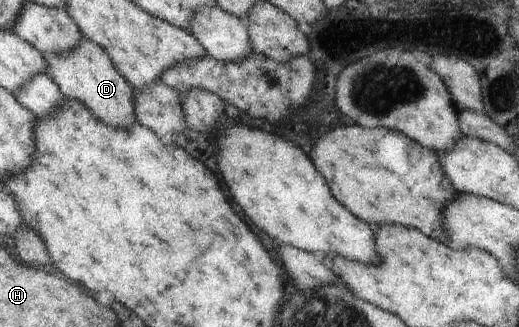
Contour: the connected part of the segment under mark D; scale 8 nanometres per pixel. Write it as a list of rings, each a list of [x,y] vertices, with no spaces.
[[[83,36],[72,49],[49,51],[43,56],[47,63],[46,74],[57,83],[65,98],[81,100],[101,120],[114,127],[130,127],[138,120],[134,109],[133,86],[100,44]]]

